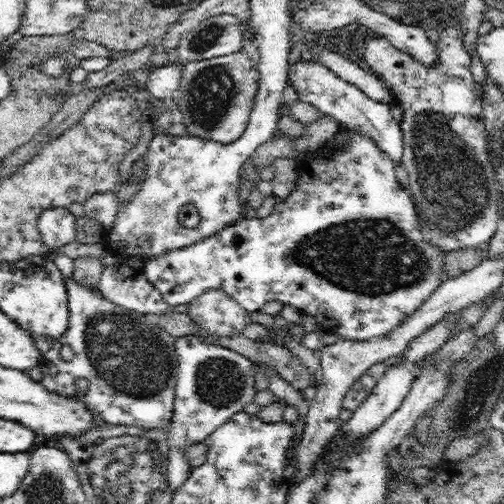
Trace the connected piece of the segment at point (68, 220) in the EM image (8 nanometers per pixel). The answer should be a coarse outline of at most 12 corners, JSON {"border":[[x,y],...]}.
{"border":[[69,209],[44,210],[37,227],[54,250],[76,240],[79,222]]}

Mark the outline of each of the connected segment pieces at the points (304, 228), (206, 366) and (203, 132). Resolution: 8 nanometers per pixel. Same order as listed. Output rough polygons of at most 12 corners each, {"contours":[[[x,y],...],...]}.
{"contours":[[[316,151],[265,218],[142,266],[170,307],[279,300],[356,342],[442,282],[395,162]],[[194,335],[179,378],[163,479],[172,492],[203,443],[254,403],[253,363]],[[244,50],[182,65],[187,134],[230,144],[246,130],[259,69]]]}

